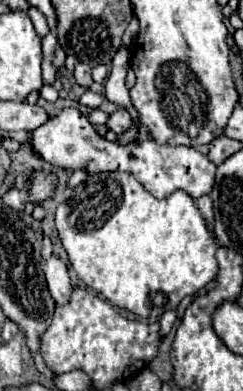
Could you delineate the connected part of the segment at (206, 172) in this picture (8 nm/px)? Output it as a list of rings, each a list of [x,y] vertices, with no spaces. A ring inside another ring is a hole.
[[[64,108],[62,112],[52,116],[48,122],[38,126],[32,132],[32,148],[42,160],[70,172],[76,172],[76,170],[86,170],[88,174],[114,172],[114,170],[130,172],[138,176],[138,180],[154,198],[160,198],[160,200],[170,196],[176,190],[184,190],[192,198],[210,194],[214,184],[214,174],[216,174],[216,164],[210,162],[204,154],[188,146],[156,144],[154,140],[146,140],[144,144],[110,142],[96,132],[94,124],[78,108]],[[168,158],[170,158],[170,168],[166,168]]]

